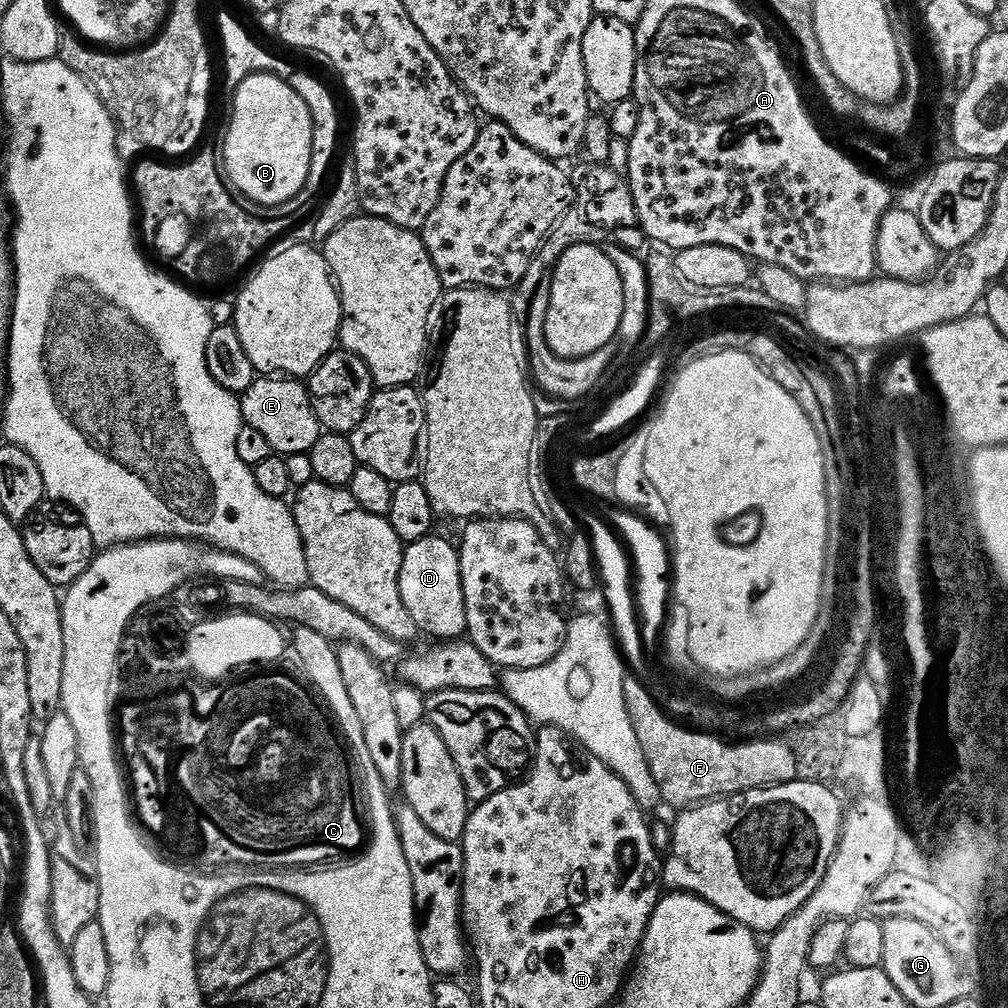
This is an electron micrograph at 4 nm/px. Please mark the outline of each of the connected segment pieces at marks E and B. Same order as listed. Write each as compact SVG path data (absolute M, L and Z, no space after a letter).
M257 378L250 386L250 390L242 393L240 409L244 415L245 425L259 430L270 441L273 453L285 458L302 456L311 452L314 442L318 442L318 438L322 435L322 429L314 414L314 406L308 389L296 378Z
M263 72L246 78L235 85L236 97L232 100L232 121L224 136L222 167L227 179L240 192L244 200L268 210L279 209L290 198L297 196L304 188L310 174L312 161L312 119L306 102L294 94L291 83L285 77L271 76Z

